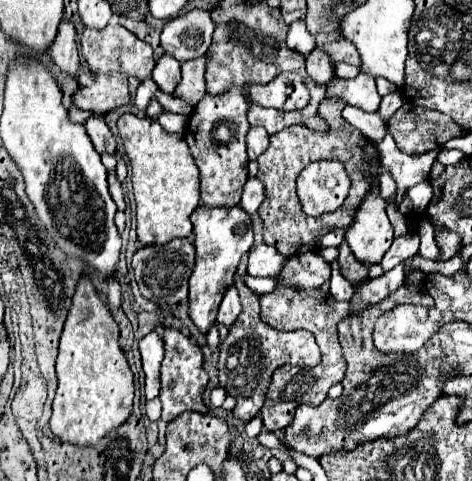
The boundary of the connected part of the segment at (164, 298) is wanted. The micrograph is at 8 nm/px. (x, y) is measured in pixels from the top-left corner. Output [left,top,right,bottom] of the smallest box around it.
[133,238,195,306]

